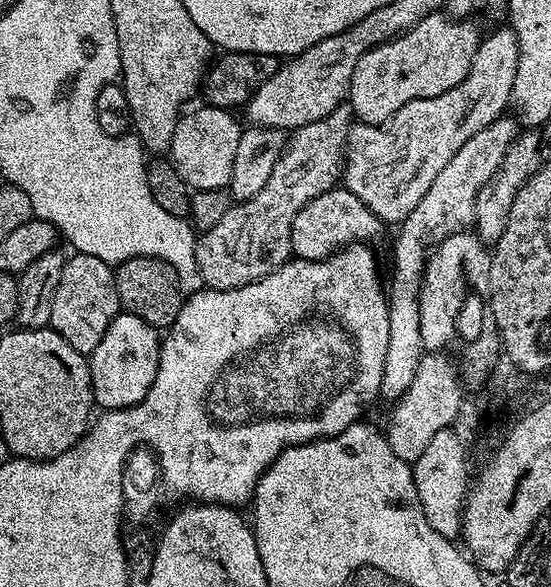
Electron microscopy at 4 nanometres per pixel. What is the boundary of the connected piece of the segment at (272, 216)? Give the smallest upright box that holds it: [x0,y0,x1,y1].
[194,104,351,290]

